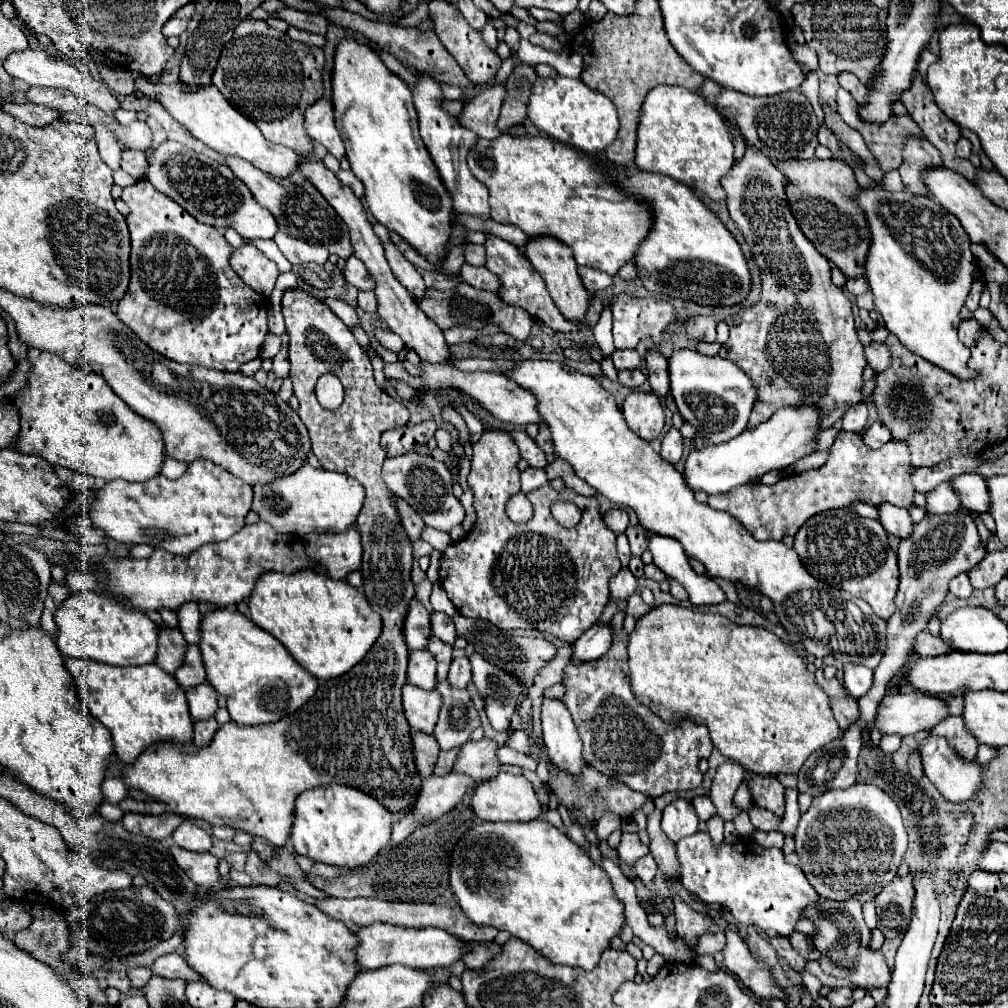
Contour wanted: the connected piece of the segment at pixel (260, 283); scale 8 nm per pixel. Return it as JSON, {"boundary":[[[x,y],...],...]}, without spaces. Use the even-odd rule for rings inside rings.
{"boundary":[[[242,247],[242,251],[232,253],[232,269],[248,283],[256,293],[270,295],[274,283],[280,275],[274,261],[270,261],[264,253],[254,247]]]}

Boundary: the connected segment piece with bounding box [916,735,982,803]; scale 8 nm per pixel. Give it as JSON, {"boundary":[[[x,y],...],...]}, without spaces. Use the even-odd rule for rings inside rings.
{"boundary":[[[926,735],[924,739],[918,741],[918,747],[920,751],[920,757],[922,757],[922,769],[924,769],[924,775],[940,789],[940,793],[948,799],[948,801],[954,801],[954,803],[960,803],[968,797],[972,797],[972,793],[976,789],[982,787],[982,773],[980,773],[980,765],[976,761],[962,761],[954,749],[950,749],[950,745],[946,743],[946,739],[942,737],[934,737],[934,735]]]}

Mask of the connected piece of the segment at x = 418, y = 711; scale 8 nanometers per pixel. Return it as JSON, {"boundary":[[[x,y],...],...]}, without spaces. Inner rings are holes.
{"boundary":[[[408,683],[402,687],[404,715],[412,729],[432,733],[432,727],[436,725],[436,715],[440,711],[440,703],[442,699],[436,691],[426,691]]]}

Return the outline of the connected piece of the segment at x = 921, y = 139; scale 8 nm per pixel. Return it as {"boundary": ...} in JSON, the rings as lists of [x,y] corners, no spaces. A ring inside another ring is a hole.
{"boundary":[[[910,135],[904,143],[904,161],[898,167],[904,185],[908,185],[910,193],[914,195],[928,195],[924,183],[920,181],[920,171],[926,167],[942,165],[940,151],[924,137],[924,135]]]}

